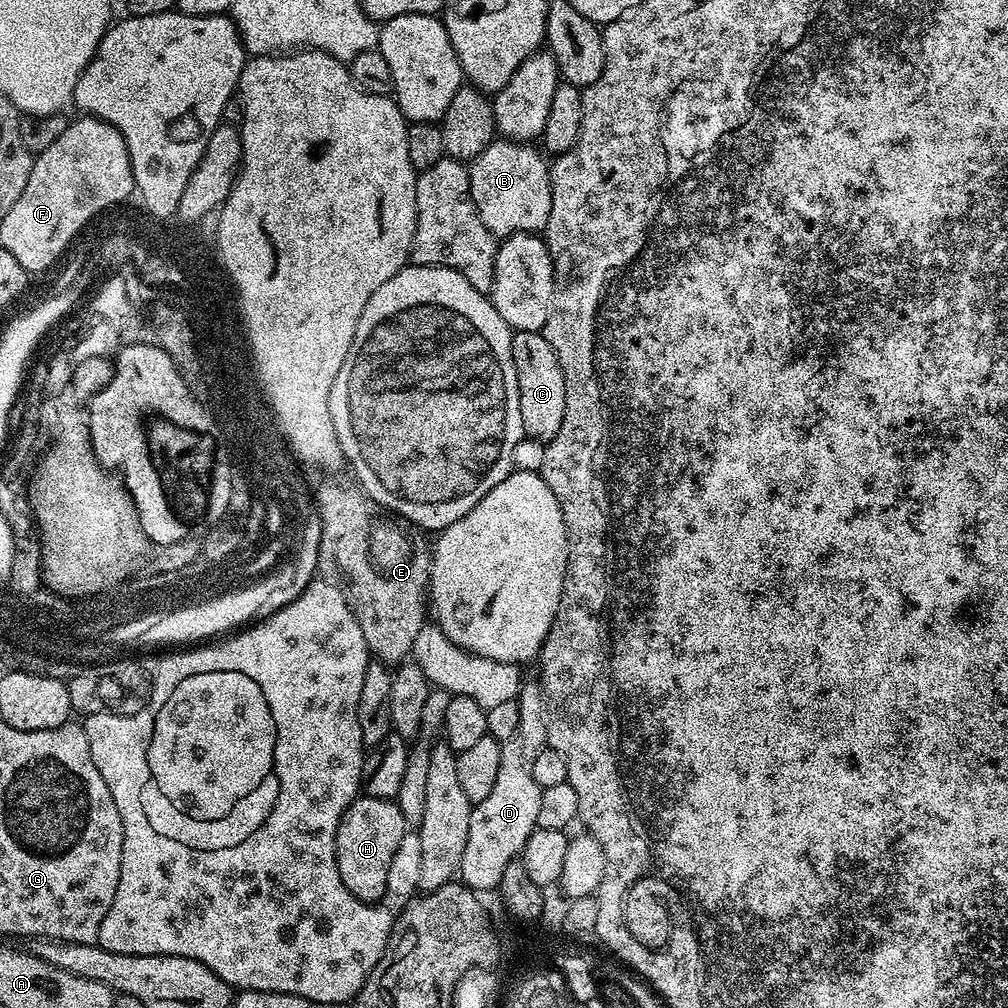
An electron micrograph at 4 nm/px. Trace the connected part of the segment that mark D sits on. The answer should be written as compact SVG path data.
M521 683L520 695L516 700L518 706L518 730L514 738L501 743L501 761L498 767L498 778L494 788L486 798L475 804L470 814L470 834L466 834L466 850L462 850L462 860L459 868L459 879L477 894L485 894L499 889L502 882L502 873L506 866L523 853L526 842L538 822L538 809L542 802L542 794L538 782L534 782L534 757L538 750L542 750L548 743L548 707L544 705L544 690L539 683Z

